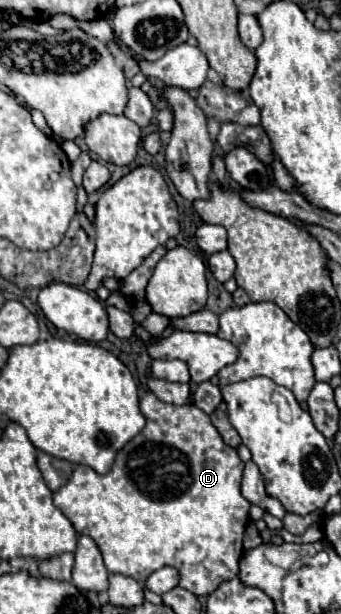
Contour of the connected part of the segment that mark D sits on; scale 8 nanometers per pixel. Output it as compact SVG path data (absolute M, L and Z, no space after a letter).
M148 391L140 399L140 409L146 417L146 427L130 443L126 443L126 447L122 447L122 451L118 451L112 469L106 475L100 475L90 467L78 465L74 469L70 481L54 493L54 503L72 521L72 525L78 533L88 535L96 541L96 545L98 545L98 549L104 557L104 565L106 565L108 573L122 573L122 575L128 575L128 577L136 579L138 583L142 583L152 571L158 571L162 567L174 567L180 573L180 583L178 583L180 587L192 591L198 597L210 595L212 591L218 589L220 583L224 583L228 579L234 579L238 575L238 561L240 561L240 555L242 555L242 549L244 549L242 547L242 537L244 537L244 529L246 529L246 523L248 523L248 509L250 509L250 501L244 499L242 491L240 491L244 463L240 461L238 453L222 441L220 433L210 423L210 417L202 409L198 409L196 405L192 405L192 403L188 403L188 405L170 405L170 403L160 401L154 393Z

